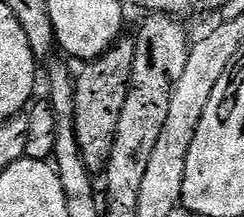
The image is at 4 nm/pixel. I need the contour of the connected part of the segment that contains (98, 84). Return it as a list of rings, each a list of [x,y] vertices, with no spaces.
[[[120,38],[116,40],[113,47],[105,50],[105,54],[101,54],[95,60],[86,61],[80,67],[83,69],[74,77],[77,146],[80,147],[85,166],[92,174],[102,173],[111,157],[117,134],[117,122],[121,122],[121,109],[125,106],[125,98],[129,94],[134,57],[134,39]]]

